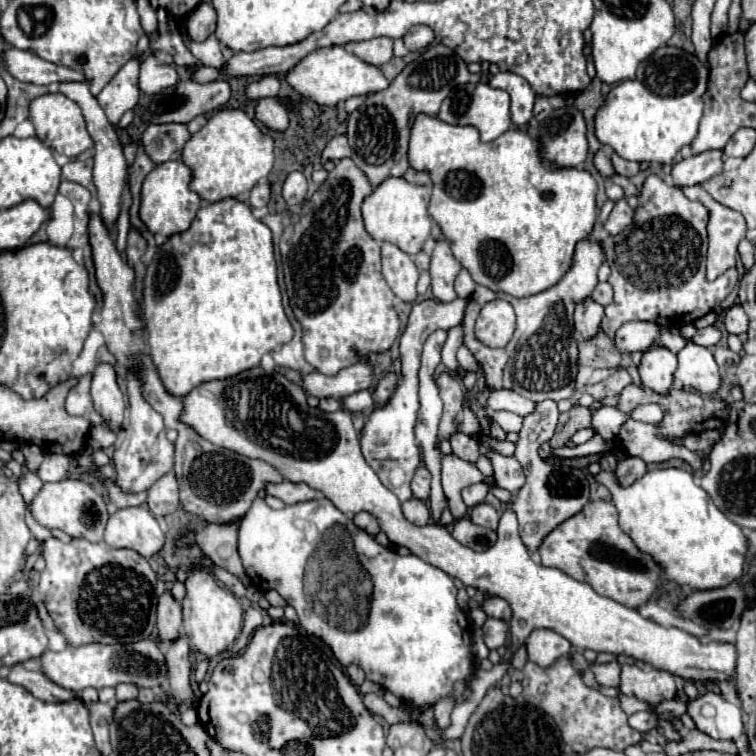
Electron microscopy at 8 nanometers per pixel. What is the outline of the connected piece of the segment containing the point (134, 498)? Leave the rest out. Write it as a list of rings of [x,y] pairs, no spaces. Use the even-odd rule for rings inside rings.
[[[103,479],[101,481],[103,487],[107,489],[109,493],[109,499],[119,507],[133,507],[133,505],[143,505],[145,499],[147,499],[147,493],[141,491],[141,493],[129,493],[129,491],[121,491],[121,487],[117,487],[117,483],[113,479]]]

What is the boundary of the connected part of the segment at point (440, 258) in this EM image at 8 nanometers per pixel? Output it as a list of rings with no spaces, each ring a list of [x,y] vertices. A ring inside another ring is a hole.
[[[447,241],[435,243],[435,249],[431,253],[429,271],[431,271],[431,289],[433,289],[433,295],[437,301],[451,303],[453,299],[457,299],[453,283],[455,283],[459,269],[461,269],[461,265],[453,257],[449,243]]]

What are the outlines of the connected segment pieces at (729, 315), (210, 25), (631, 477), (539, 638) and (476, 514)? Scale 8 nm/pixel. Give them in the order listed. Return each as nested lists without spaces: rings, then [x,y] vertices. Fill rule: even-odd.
[[[733,305],[733,307],[725,313],[723,323],[725,323],[725,329],[727,329],[729,333],[739,335],[739,333],[745,333],[745,331],[747,331],[747,323],[749,323],[749,321],[747,321],[747,315],[745,315],[743,307],[741,307],[741,305]]]
[[[201,3],[195,11],[187,15],[185,29],[193,41],[205,41],[211,33],[215,33],[217,11],[209,3]]]
[[[627,457],[623,459],[619,465],[617,465],[617,471],[615,475],[619,477],[619,481],[623,485],[629,485],[633,483],[635,479],[639,479],[641,475],[647,473],[647,463],[643,459],[637,459],[637,457]]]
[[[535,629],[529,637],[527,637],[527,653],[529,653],[529,661],[547,667],[551,665],[555,659],[569,655],[571,643],[557,635],[551,629]]]
[[[479,503],[477,507],[473,507],[469,517],[473,523],[487,527],[487,529],[497,529],[497,525],[499,525],[499,513],[487,503]]]

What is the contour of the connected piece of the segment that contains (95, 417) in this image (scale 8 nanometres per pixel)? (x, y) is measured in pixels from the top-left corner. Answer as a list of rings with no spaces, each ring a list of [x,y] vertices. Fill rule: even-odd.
[[[85,375],[79,379],[79,383],[69,391],[67,395],[67,413],[71,415],[79,415],[79,417],[85,417],[89,419],[93,425],[107,425],[105,419],[95,411],[93,407],[93,401],[91,401],[91,395],[89,395],[89,383],[91,383],[91,377]]]

